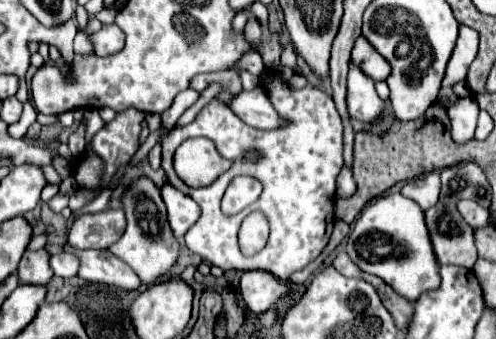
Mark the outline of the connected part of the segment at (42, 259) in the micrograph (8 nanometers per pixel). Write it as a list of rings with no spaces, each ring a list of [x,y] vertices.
[[[46,249],[26,251],[18,265],[18,279],[22,285],[46,285],[52,277],[52,269],[48,265],[50,255]]]

